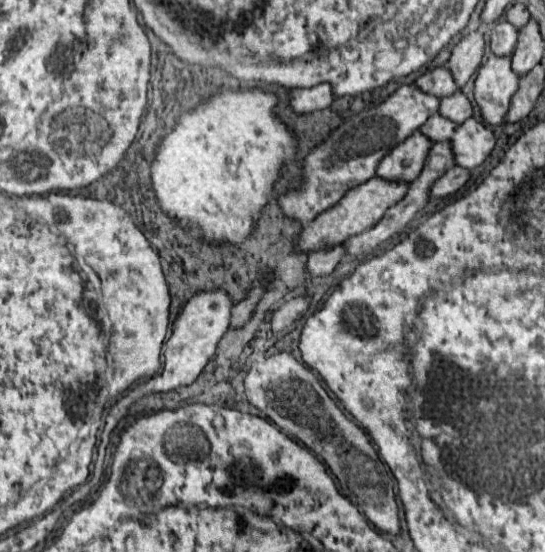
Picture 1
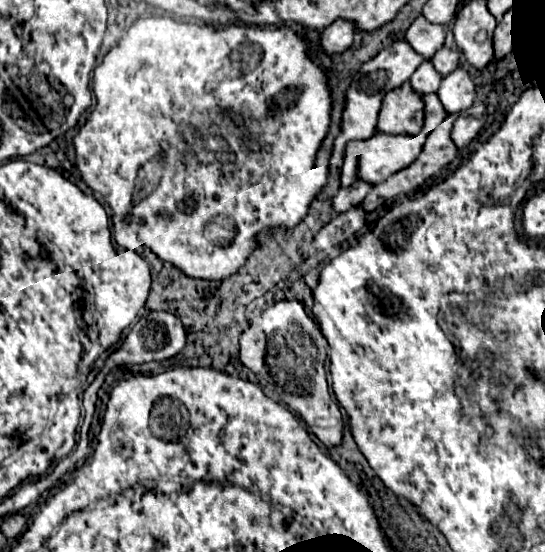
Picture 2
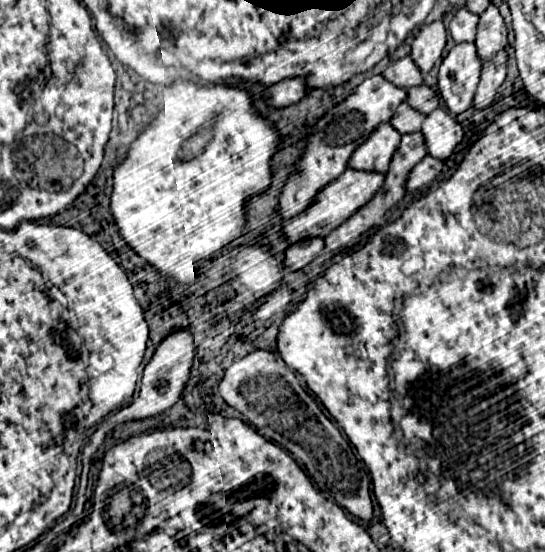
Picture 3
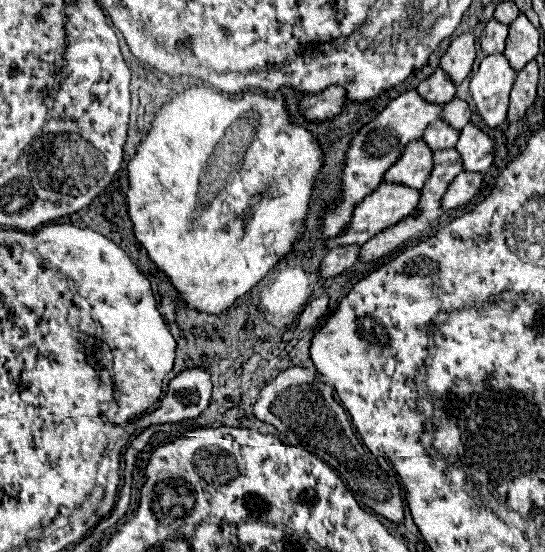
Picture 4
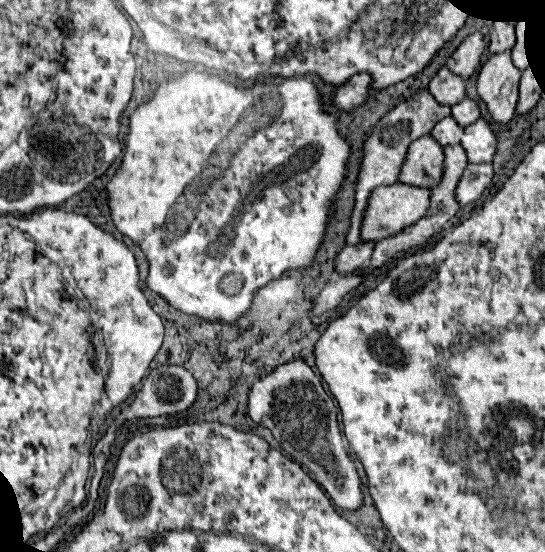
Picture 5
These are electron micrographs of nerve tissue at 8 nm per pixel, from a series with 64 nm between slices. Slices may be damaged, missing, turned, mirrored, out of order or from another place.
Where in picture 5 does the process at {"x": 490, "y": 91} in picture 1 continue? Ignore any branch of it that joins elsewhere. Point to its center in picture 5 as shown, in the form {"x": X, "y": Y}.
{"x": 499, "y": 79}

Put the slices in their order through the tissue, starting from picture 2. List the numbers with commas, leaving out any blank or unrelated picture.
2, 5, 4, 3, 1

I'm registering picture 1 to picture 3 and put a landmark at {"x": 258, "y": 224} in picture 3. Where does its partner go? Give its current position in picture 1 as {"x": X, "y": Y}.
{"x": 291, "y": 223}

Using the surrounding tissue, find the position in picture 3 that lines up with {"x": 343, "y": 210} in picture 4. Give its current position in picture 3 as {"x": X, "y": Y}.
{"x": 317, "y": 193}

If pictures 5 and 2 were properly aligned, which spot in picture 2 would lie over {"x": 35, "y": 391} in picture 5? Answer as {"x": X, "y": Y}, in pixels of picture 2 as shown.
{"x": 23, "y": 336}

